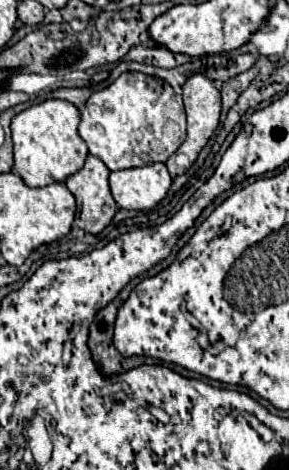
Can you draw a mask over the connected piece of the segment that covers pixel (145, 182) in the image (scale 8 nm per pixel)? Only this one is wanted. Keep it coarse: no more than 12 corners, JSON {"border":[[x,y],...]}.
{"border":[[162,162],[116,170],[120,208],[150,210],[172,178]]}

